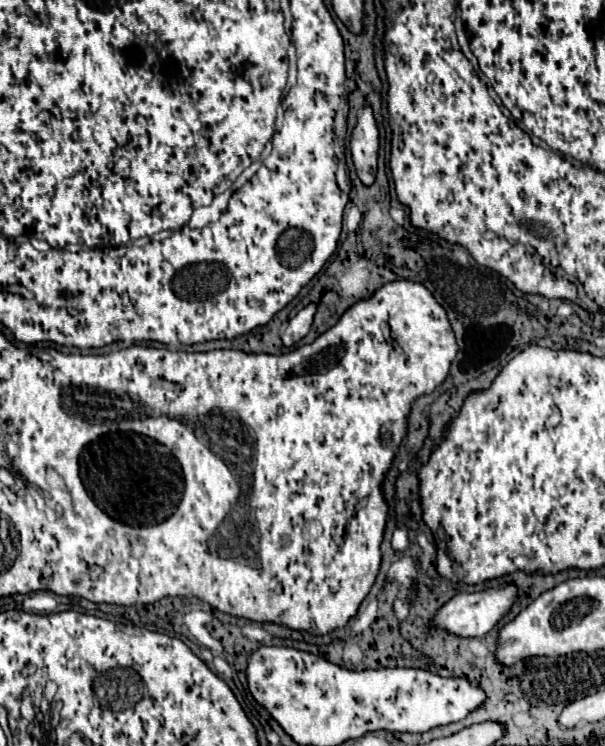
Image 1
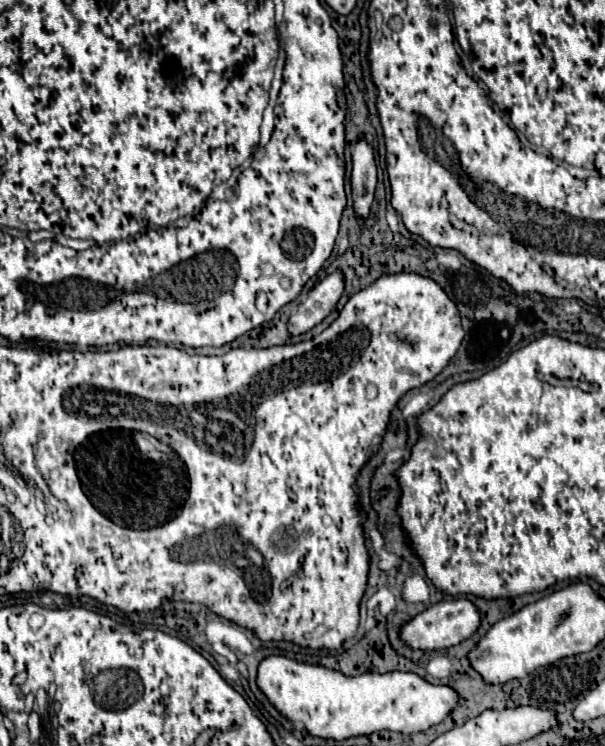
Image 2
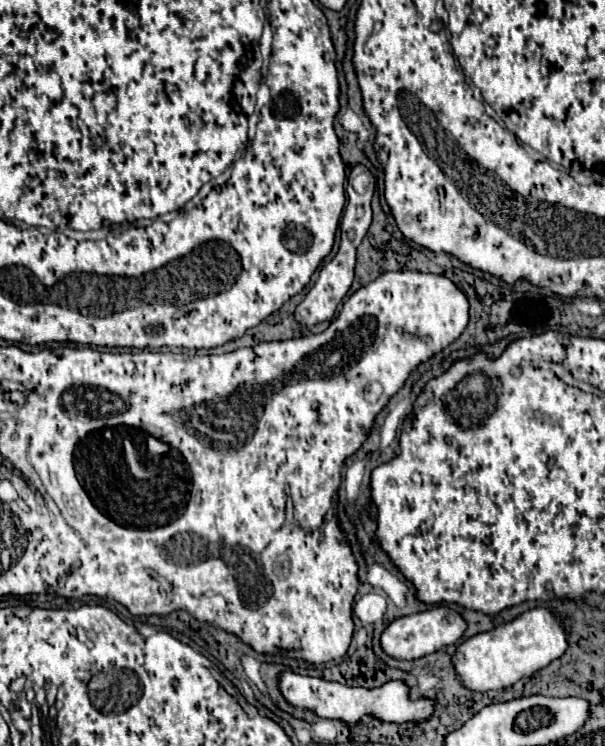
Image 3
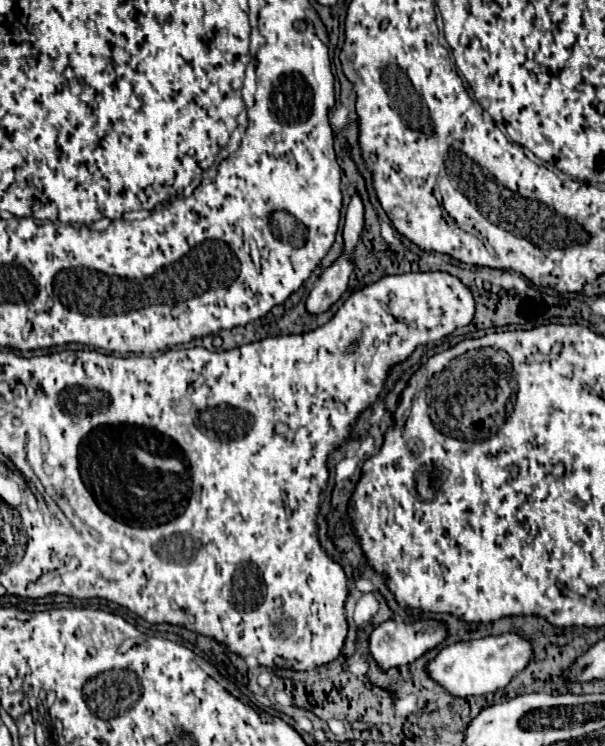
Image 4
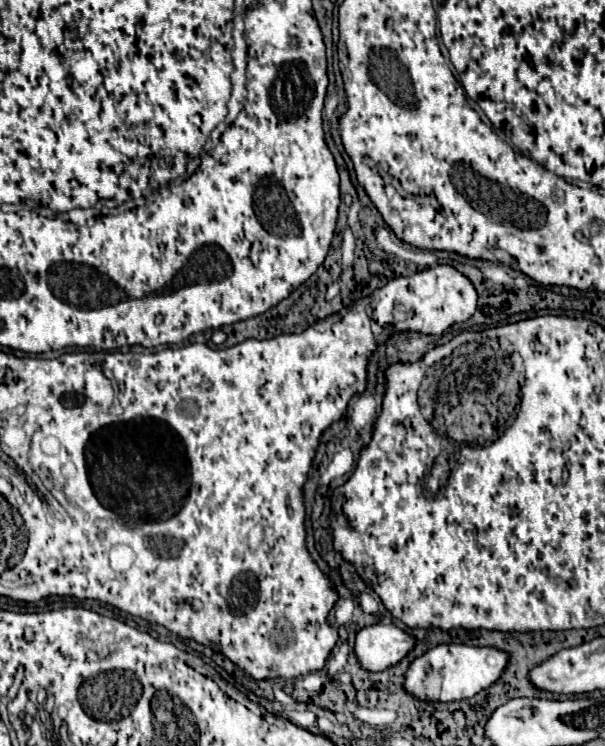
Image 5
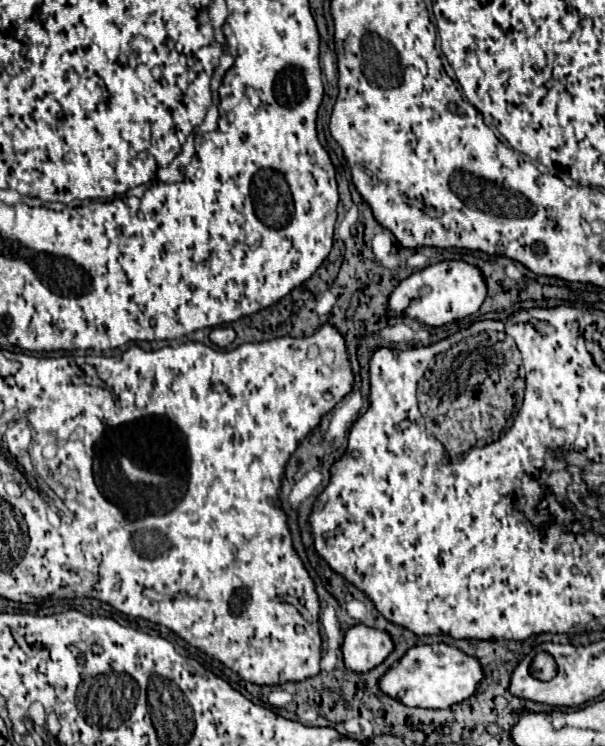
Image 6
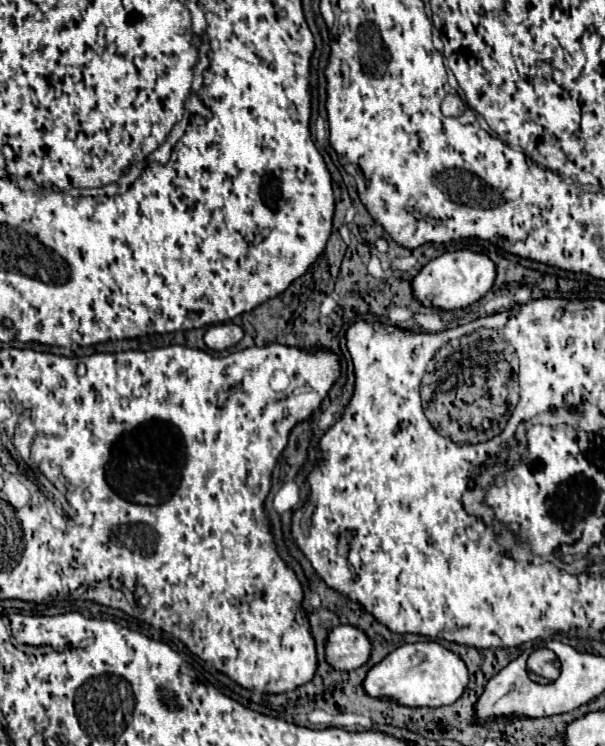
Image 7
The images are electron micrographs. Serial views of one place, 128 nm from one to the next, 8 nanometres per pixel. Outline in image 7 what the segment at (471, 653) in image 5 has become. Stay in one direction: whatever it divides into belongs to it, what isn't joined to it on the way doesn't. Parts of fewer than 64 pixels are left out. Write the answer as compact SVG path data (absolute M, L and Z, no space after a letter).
M438 642L404 644L390 652L380 664L376 664L364 680L364 690L372 698L388 698L400 706L414 708L440 708L454 704L468 688L470 672L462 658L446 650Z

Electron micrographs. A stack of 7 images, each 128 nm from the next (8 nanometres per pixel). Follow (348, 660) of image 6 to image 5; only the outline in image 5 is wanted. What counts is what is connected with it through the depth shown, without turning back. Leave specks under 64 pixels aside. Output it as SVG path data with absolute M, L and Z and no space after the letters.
M372 624L356 634L358 662L370 672L382 672L396 666L414 650L416 638L394 624Z

